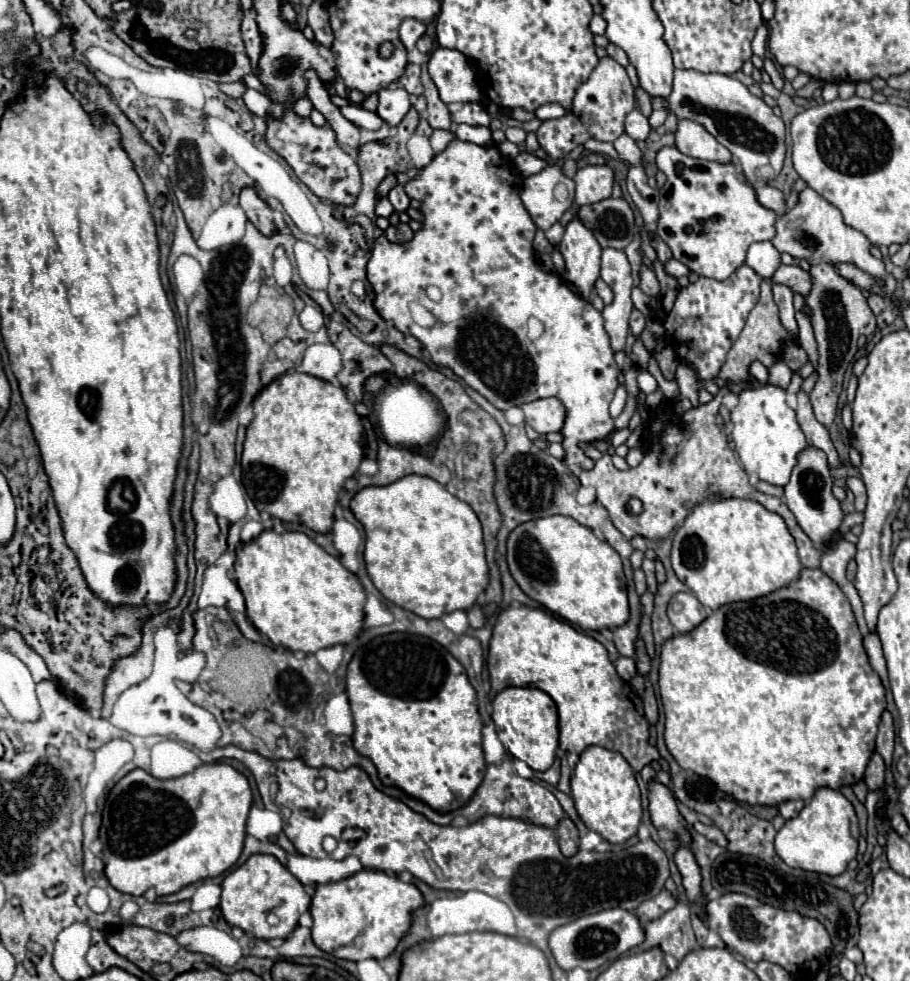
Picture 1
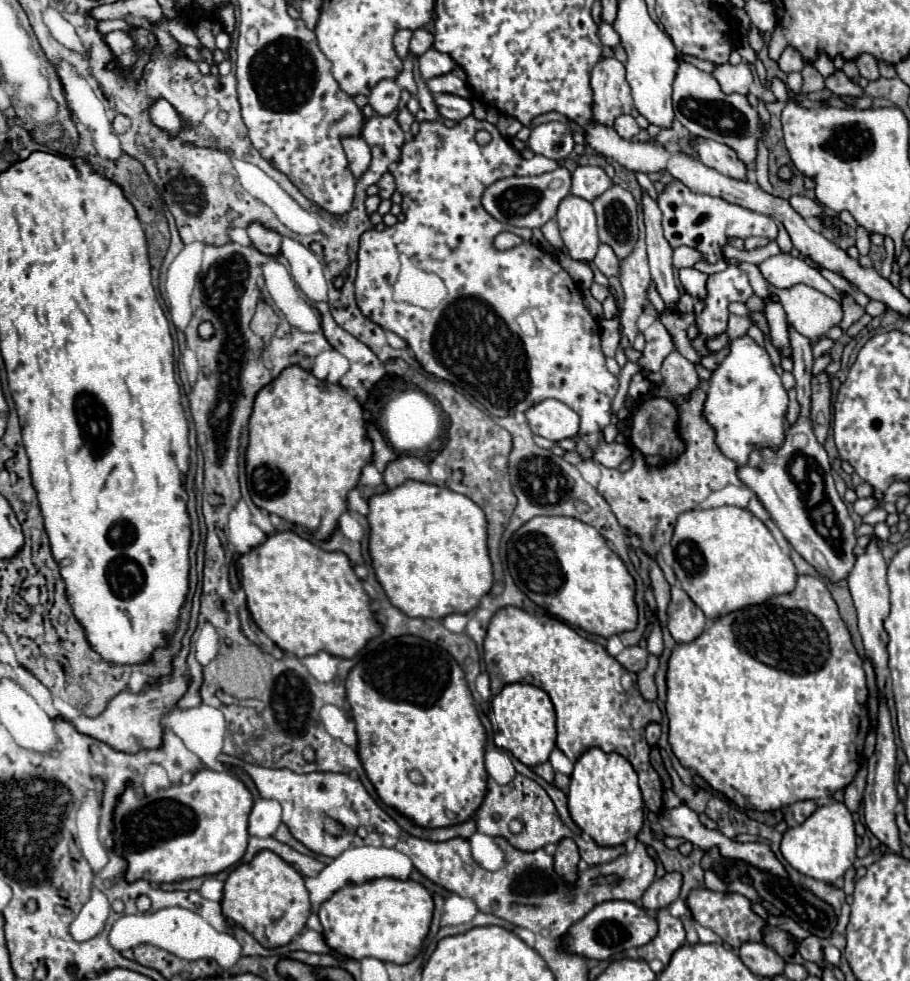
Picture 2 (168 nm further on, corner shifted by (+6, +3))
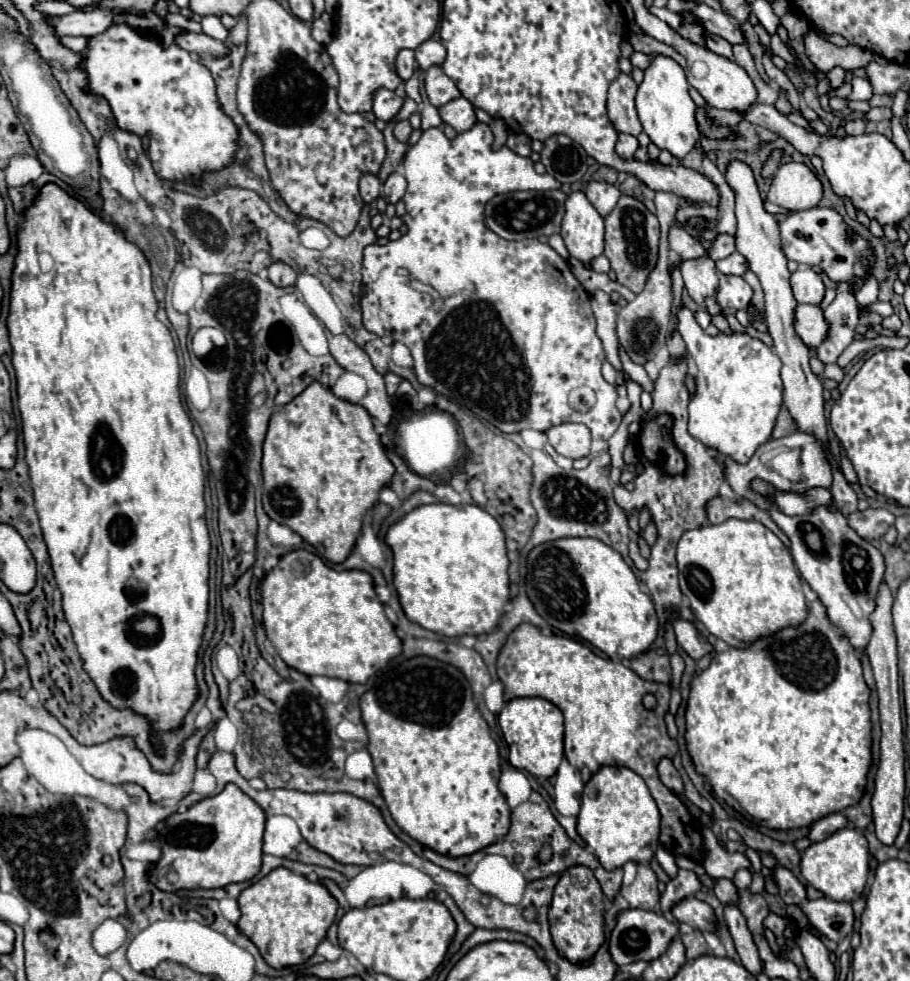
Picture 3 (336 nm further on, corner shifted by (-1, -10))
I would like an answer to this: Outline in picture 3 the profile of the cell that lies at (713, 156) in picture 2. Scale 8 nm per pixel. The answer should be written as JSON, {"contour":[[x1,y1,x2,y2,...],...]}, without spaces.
{"contour":[[733,159,725,167,725,181,735,193,735,215,737,215,737,253,741,253,749,269,759,277,761,287,765,291,765,323,769,329,769,335,773,337,775,343,775,353,783,361,781,369,781,379,783,379,783,399,785,405,795,419,799,431,809,431,817,435,817,439,825,445,827,443,827,427,825,427,825,415,823,415,823,385,821,381,813,375,809,367,809,349,801,339,797,337,793,329,793,313,797,307,797,301,793,299,791,285,789,285,789,269,787,269,787,259,781,251,779,243,779,231,777,231,777,221,771,213,765,211,763,199,759,195,753,171,747,163]]}

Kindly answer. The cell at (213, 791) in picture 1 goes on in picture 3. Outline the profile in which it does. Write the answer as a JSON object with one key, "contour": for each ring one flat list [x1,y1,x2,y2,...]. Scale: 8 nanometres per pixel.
{"contour":[[227,783,225,789,213,797,205,797,193,803,183,813,173,813,167,817,165,839,157,837,161,857,149,867,149,881,161,891,181,891,181,889,217,889,231,883,241,883,253,879,261,869,261,845,263,845,265,813,261,807,247,797,237,785]]}

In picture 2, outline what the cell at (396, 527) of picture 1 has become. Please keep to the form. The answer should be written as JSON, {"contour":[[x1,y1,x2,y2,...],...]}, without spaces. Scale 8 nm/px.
{"contour":[[408,480,394,490,376,494,368,500,370,512,370,554,376,578,388,594,390,602,412,618,446,618,448,614,468,614,478,608,480,598,492,588,492,562,488,554,488,534,486,534,486,514,468,496,440,488,434,484,424,484]]}

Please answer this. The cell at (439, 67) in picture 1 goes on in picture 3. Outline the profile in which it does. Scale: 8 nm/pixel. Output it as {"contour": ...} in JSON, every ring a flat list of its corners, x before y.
{"contour":[[437,65,431,67,431,69,427,69,427,73,425,73,425,91,427,91,429,101,435,107,441,107,441,105,445,105,445,103,461,97,457,85]]}

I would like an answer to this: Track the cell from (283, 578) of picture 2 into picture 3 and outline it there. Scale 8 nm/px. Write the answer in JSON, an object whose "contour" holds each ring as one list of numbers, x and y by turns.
{"contour":[[305,549,285,553,279,563,259,583,263,605,263,627,279,657,293,669,305,675,327,675,345,679,349,683,365,683,375,671,385,667,401,653,401,639,395,635,393,625,385,617,383,603,379,601,373,579,359,569,335,571,325,561]]}

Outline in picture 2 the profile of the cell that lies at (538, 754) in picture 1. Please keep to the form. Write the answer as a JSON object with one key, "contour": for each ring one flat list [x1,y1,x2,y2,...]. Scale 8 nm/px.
{"contour":[[506,684,498,696,492,700,494,744,508,750,526,766,538,766,548,760,556,746,556,714,550,696,532,684]]}

